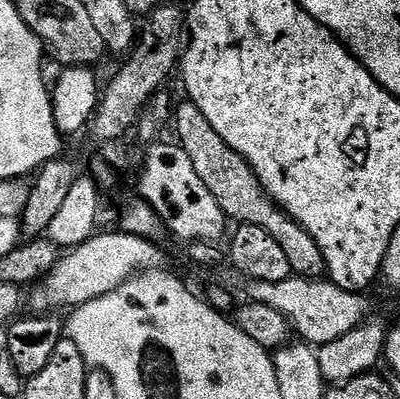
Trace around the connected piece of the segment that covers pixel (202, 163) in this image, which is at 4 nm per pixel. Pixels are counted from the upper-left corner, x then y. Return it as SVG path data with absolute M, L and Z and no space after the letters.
M187 100L181 102L181 106L179 103L174 110L175 141L190 156L190 161L195 171L198 172L199 179L206 184L207 191L214 196L214 199L218 200L218 205L222 208L226 218L236 224L266 228L266 233L280 245L282 252L286 252L286 260L290 260L293 275L323 279L326 274L324 257L322 248L314 244L314 236L310 236L310 232L306 232L302 224L295 222L264 191L258 176L252 171L252 165L242 156L238 156L238 152L234 152L234 148L230 148L230 144L226 144L226 140L222 140L218 132L214 132L214 128L210 128L210 120L206 120L206 116L198 112L195 104Z

